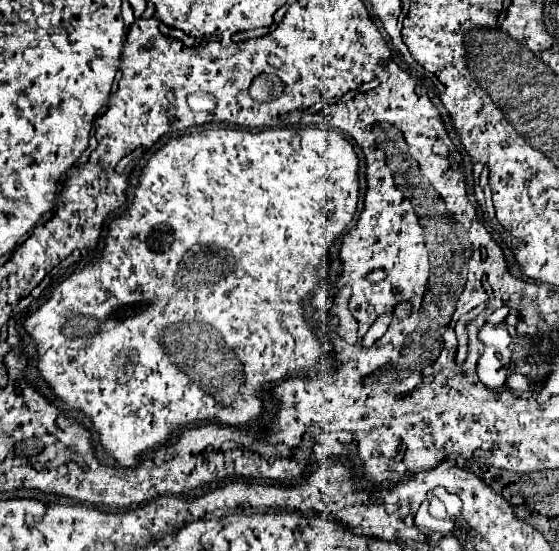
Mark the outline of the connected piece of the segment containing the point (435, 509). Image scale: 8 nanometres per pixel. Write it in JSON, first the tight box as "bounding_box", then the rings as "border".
{"bounding_box":[424,497,451,518],"border":[[[434,497],[424,502],[429,502],[429,514],[431,514],[433,518],[451,518],[447,515],[443,502],[441,502],[438,498]]]}

